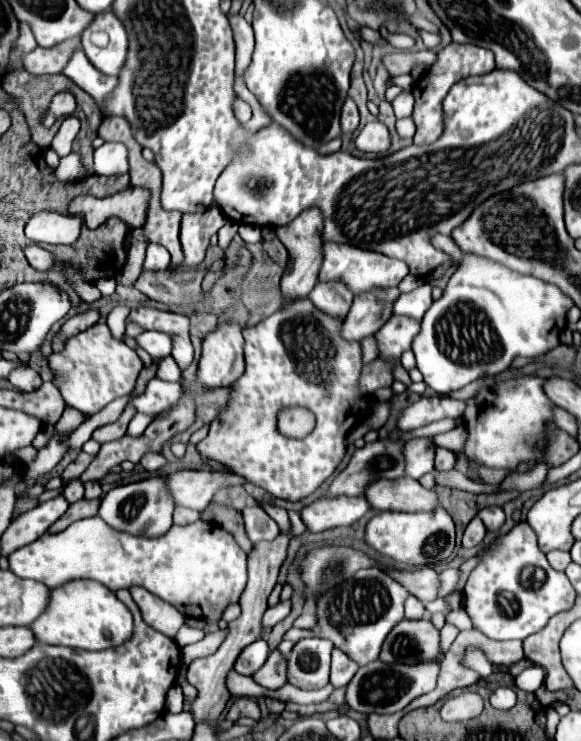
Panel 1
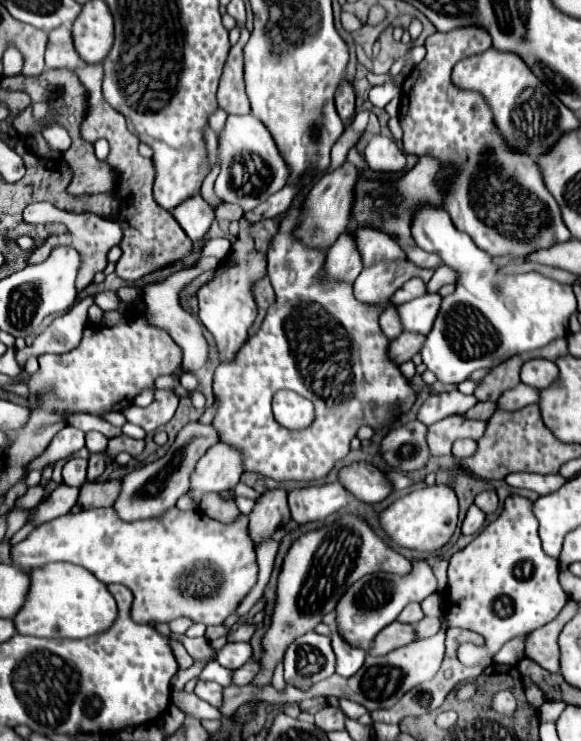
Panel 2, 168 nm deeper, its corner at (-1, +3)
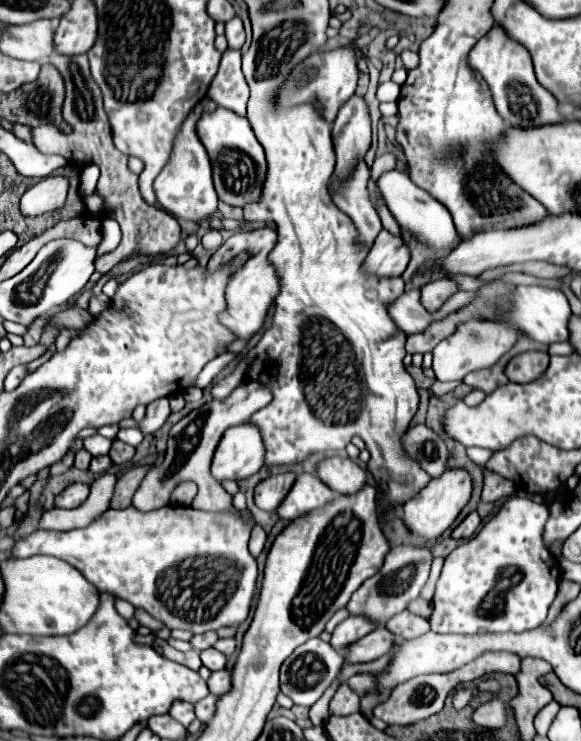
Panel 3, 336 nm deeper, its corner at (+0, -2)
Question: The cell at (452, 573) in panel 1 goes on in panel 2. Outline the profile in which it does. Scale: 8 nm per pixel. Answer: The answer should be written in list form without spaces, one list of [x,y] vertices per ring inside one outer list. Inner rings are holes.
[[[413,560],[411,564],[413,572],[409,572],[409,576],[381,574],[381,572],[369,574],[363,576],[359,582],[355,582],[349,588],[349,592],[343,594],[343,598],[337,604],[337,628],[347,642],[369,650],[377,632],[389,626],[409,602],[423,600],[437,590],[437,580],[431,572],[431,566],[425,560]]]

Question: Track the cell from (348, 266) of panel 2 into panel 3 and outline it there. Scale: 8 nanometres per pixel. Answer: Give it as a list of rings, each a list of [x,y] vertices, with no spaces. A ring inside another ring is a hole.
[[[362,161],[360,167],[356,167],[356,173],[352,173],[352,181],[348,185],[342,185],[334,193],[334,203],[338,205],[340,211],[344,211],[356,225],[356,245],[358,247],[368,247],[374,243],[378,233],[382,231],[380,217],[370,201],[366,183],[370,177],[370,169]]]

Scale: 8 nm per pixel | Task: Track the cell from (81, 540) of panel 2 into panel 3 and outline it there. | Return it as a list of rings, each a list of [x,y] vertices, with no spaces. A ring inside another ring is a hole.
[[[166,505],[156,511],[140,513],[134,507],[126,507],[120,511],[108,509],[96,521],[82,529],[34,531],[32,535],[16,541],[12,557],[26,559],[32,555],[52,555],[64,559],[66,563],[76,567],[98,591],[114,593],[116,597],[132,603],[136,609],[144,609],[166,627],[206,633],[228,625],[238,627],[250,613],[258,581],[258,567],[256,559],[248,551],[248,537],[250,523],[242,517],[232,517],[232,513],[204,513],[192,507],[178,505]],[[182,563],[186,563],[186,567],[190,569],[178,569],[178,565]],[[182,577],[186,579],[186,583],[182,581]]]

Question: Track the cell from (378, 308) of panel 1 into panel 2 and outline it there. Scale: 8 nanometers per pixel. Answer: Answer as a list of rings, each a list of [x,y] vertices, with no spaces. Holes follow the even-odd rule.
[[[381,260],[381,264],[371,264],[363,268],[357,280],[353,282],[355,298],[365,304],[381,304],[387,306],[389,296],[411,278],[421,278],[425,284],[433,276],[435,270],[425,270],[415,266],[409,260],[397,260],[397,264],[389,264],[389,260]]]

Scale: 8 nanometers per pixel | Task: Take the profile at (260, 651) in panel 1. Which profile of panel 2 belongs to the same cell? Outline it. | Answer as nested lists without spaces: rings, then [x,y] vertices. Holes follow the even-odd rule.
[[[235,642],[235,644],[225,644],[217,652],[217,662],[229,670],[241,668],[245,662],[251,660],[251,644],[249,642]]]

